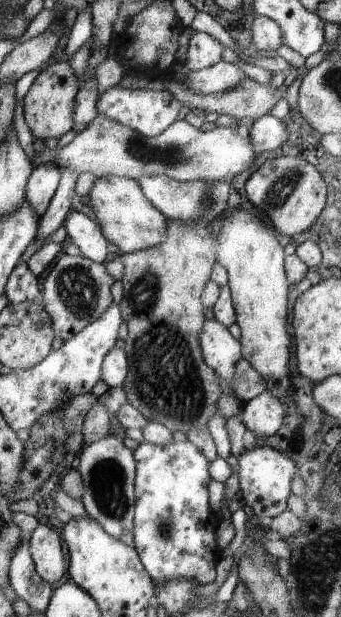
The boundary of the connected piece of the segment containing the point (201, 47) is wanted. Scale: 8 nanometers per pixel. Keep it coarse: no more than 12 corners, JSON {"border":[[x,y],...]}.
{"border":[[194,32],[185,63],[190,72],[216,66],[223,45]]}

